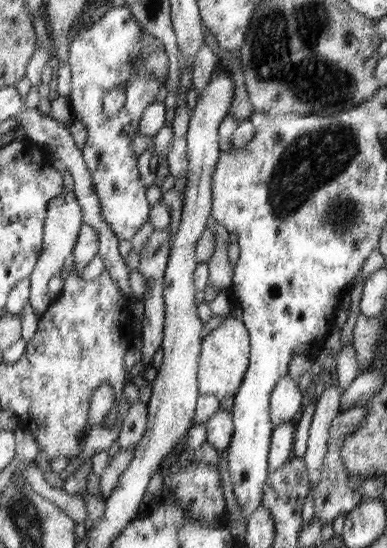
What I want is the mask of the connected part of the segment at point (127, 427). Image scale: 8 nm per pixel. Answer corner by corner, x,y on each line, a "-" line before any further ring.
143,400
130,404
126,418
120,427
118,445
121,450
135,448
145,438
149,425
149,404

